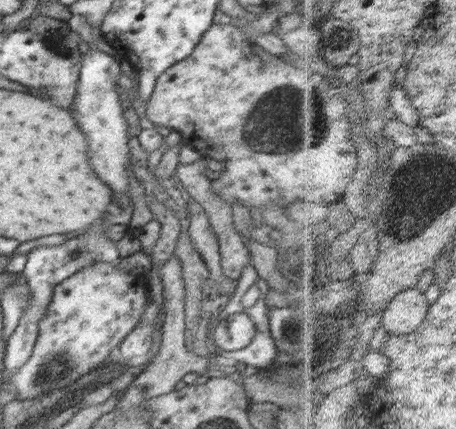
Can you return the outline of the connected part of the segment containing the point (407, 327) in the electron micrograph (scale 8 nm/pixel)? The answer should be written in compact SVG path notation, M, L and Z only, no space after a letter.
M419 286L401 292L384 311L382 326L392 335L416 332L426 322L432 305Z

